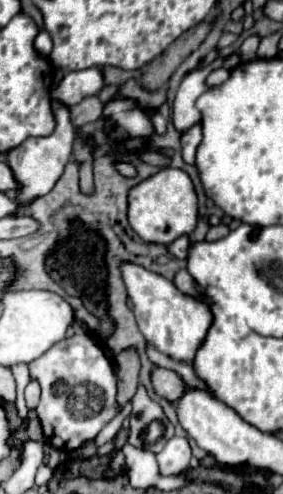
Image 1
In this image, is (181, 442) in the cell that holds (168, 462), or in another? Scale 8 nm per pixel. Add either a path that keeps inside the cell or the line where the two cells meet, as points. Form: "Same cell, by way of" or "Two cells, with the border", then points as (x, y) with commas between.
Same cell, by way of (171, 449)

